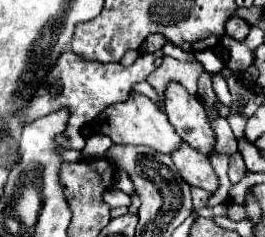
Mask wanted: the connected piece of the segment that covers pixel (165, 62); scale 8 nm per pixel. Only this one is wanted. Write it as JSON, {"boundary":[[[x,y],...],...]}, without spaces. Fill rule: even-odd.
{"boundary":[[[162,57],[162,65],[146,77],[146,81],[154,87],[154,91],[158,93],[158,109],[164,109],[164,91],[170,83],[180,83],[188,93],[196,95],[196,89],[198,89],[198,77],[200,73],[204,71],[204,67],[198,63],[198,61],[192,61],[192,63],[182,63],[182,61],[176,61],[172,57]]]}

